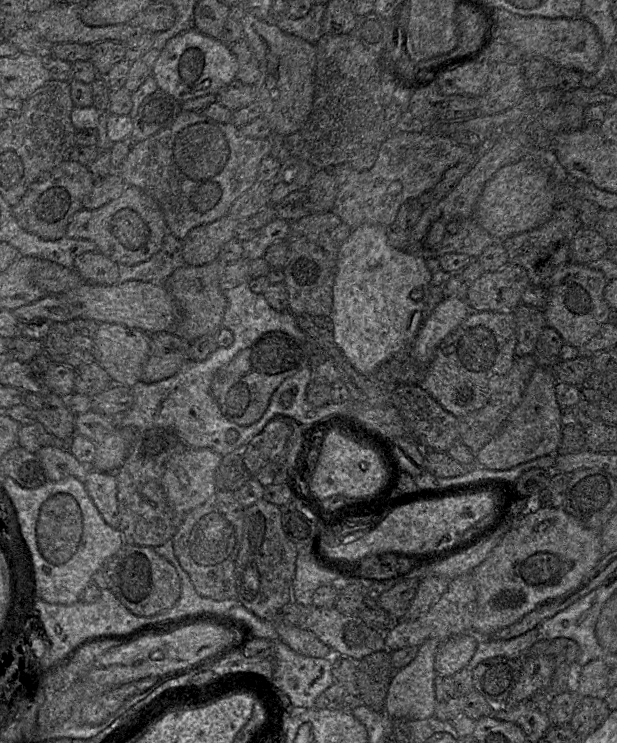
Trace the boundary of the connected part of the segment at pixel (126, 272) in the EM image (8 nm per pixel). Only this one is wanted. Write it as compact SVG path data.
M168 232L161 249L148 260L135 265L117 264L118 283L143 281L163 285L177 268L185 264L181 240Z

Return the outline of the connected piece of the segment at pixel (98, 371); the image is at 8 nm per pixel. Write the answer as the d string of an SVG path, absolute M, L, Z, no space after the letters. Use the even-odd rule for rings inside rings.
M97 362L83 364L74 371L75 393L93 397L113 385L110 375Z

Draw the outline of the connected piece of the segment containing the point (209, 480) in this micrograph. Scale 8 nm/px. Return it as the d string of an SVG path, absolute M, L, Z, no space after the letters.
M186 448L181 453L172 456L167 461L162 476L162 487L169 505L177 512L188 513L213 496L217 491L216 470L222 457L208 448Z

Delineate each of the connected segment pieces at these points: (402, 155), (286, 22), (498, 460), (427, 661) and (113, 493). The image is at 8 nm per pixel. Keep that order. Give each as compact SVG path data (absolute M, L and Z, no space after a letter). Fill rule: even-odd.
M396 130L380 145L370 169L355 171L348 163L330 169L337 183L337 195L330 212L351 229L364 224L389 226L395 222L404 202L430 191L443 173L465 159L471 150L453 143L441 133Z
M322 3L313 4L309 12L301 18L283 18L276 23L277 27L288 34L301 38L311 44L322 36L321 21L325 12L325 5Z
M537 367L529 379L521 402L509 415L501 430L475 456L475 465L489 470L507 470L536 458L555 455L563 425L556 394L556 380L550 368Z
M427 640L419 647L415 659L395 672L384 701L384 711L393 720L425 720L435 717L437 699L434 683L437 673L434 662L441 642L443 641Z
M91 469L85 478L84 485L106 524L114 529L118 529L120 515L115 475Z

